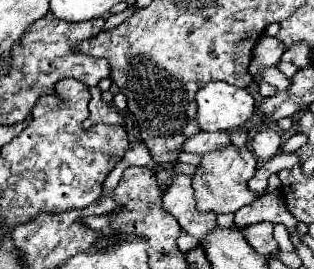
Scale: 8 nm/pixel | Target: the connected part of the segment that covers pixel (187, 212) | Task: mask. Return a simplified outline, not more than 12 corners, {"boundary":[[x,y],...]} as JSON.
{"boundary":[[179,173],[163,193],[163,207],[183,231],[201,241],[217,225],[201,213],[191,175]]}

